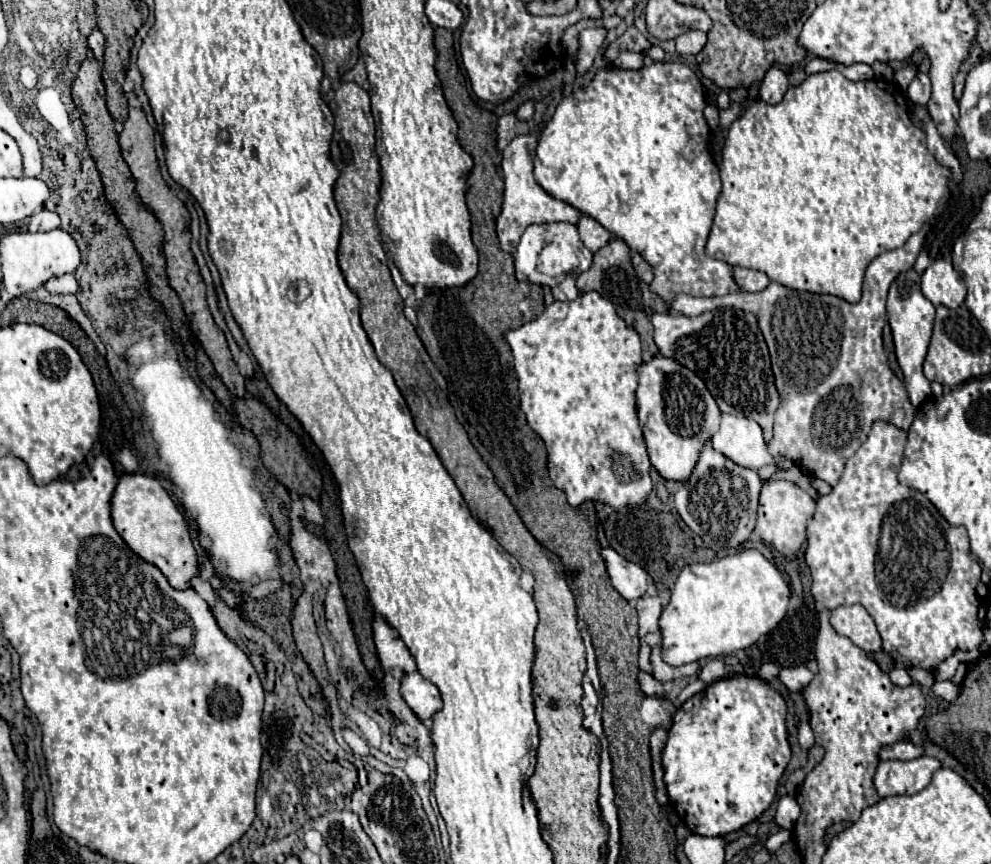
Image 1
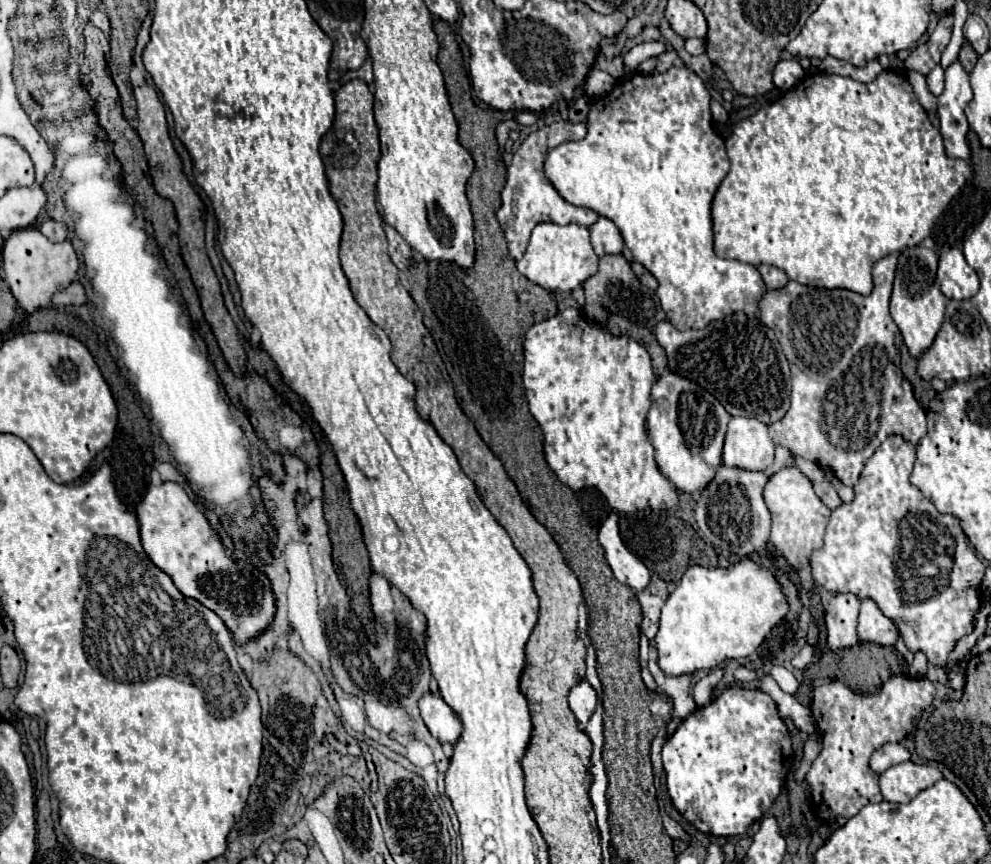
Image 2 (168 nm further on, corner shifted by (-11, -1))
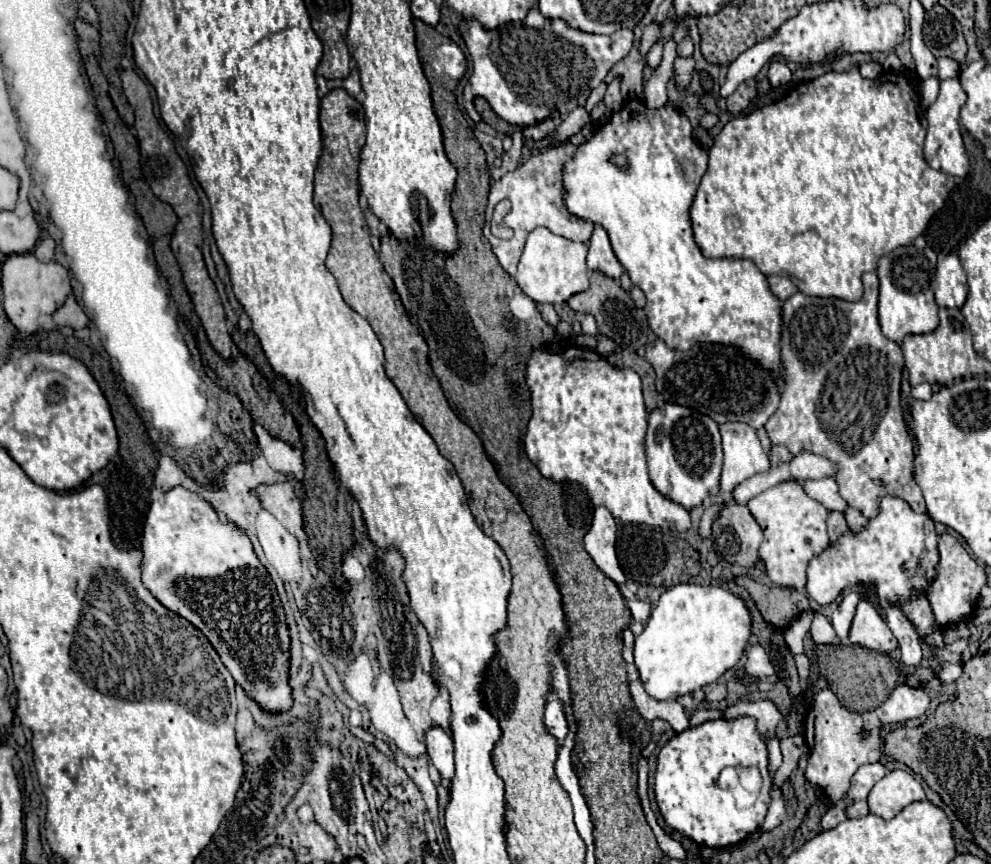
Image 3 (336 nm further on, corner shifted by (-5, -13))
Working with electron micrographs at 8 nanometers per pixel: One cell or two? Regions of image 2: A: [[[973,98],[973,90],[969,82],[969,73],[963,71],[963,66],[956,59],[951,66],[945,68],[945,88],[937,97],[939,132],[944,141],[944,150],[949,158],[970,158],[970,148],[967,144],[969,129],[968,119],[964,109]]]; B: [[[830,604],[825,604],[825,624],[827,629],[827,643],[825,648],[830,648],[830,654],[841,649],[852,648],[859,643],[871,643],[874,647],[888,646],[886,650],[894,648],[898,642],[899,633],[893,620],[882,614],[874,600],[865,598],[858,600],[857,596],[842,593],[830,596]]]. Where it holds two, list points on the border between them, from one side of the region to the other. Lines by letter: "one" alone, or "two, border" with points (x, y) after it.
A: one
B: two, border (861, 601), (855, 627), (861, 642)

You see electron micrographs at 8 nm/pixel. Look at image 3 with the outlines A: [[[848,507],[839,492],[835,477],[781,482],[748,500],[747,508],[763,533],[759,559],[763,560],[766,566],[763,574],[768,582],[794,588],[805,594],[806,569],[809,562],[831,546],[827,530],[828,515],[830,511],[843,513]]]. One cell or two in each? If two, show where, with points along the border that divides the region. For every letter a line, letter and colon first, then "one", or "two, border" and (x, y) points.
A: two, border (799, 481), (803, 489), (829, 511)

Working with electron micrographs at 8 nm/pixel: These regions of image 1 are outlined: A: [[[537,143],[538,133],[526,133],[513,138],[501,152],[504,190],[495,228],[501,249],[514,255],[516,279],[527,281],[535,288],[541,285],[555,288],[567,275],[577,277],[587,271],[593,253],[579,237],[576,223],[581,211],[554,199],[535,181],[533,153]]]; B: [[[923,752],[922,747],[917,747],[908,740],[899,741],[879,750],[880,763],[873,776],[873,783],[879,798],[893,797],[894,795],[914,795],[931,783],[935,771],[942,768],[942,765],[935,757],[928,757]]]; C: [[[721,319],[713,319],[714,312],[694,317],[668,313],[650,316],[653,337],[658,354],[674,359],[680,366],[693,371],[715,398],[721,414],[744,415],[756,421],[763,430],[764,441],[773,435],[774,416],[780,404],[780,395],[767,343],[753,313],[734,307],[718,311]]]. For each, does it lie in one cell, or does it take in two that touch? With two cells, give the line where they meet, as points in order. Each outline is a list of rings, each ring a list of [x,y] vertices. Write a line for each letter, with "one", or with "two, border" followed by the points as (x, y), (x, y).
A: two, border (575, 224), (566, 221), (530, 224), (520, 234), (513, 254)
B: two, border (922, 755), (904, 760), (888, 759), (880, 761)
C: one

